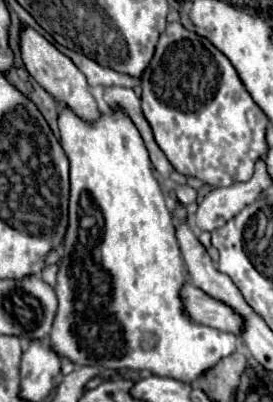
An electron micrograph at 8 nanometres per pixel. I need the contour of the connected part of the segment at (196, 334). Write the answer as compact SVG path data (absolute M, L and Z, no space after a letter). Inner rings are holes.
M68 108L60 112L58 126L60 144L70 160L70 206L64 252L54 286L58 310L50 332L50 348L76 366L148 370L156 376L170 376L188 384L196 382L236 350L236 336L196 324L184 312L180 290L188 276L174 234L174 218L150 170L150 158L136 126L122 110L88 124Z

